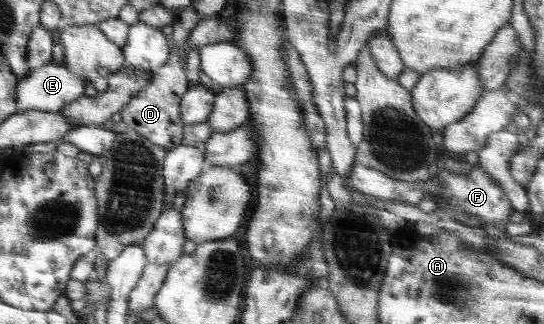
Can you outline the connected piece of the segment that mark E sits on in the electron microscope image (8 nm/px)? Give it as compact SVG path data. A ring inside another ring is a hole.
M50 59L40 68L31 70L26 78L20 79L16 84L16 103L18 103L16 112L22 113L30 110L60 111L63 106L67 106L84 95L88 82L89 80L84 75L68 71L64 61L56 62L56 60Z

